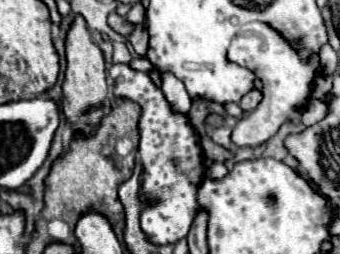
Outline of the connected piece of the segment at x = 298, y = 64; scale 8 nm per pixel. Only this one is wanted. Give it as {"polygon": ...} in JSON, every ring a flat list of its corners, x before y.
{"polygon":[[248,23,244,29,232,39,232,45,228,49,228,61,242,65,250,69,262,83,264,83,264,99,256,107,254,113,246,113,238,125,232,131,232,143,234,147,258,147,266,143,278,127,288,121,296,111,304,107,310,95,310,85,320,73,318,57,310,57,308,63,302,63,298,53,266,23]]}

